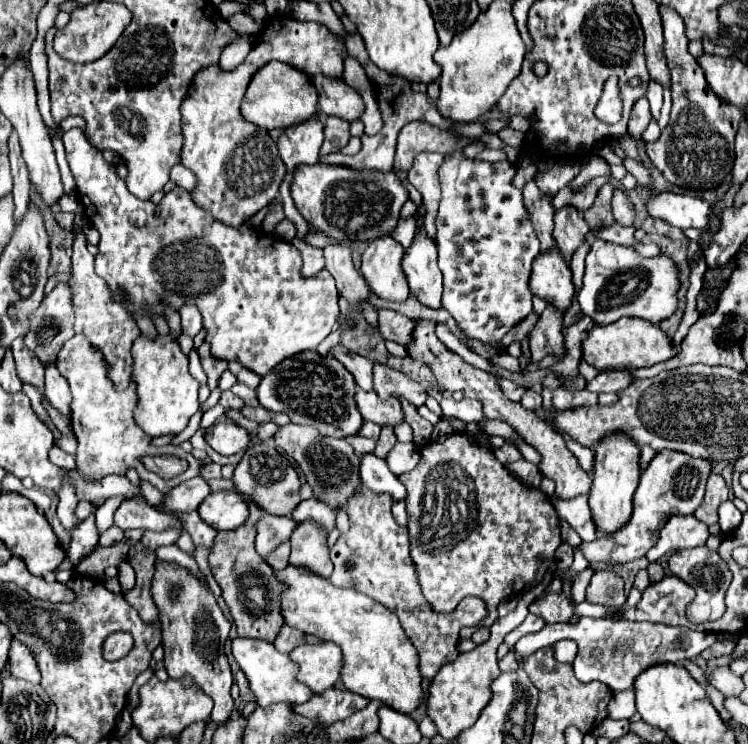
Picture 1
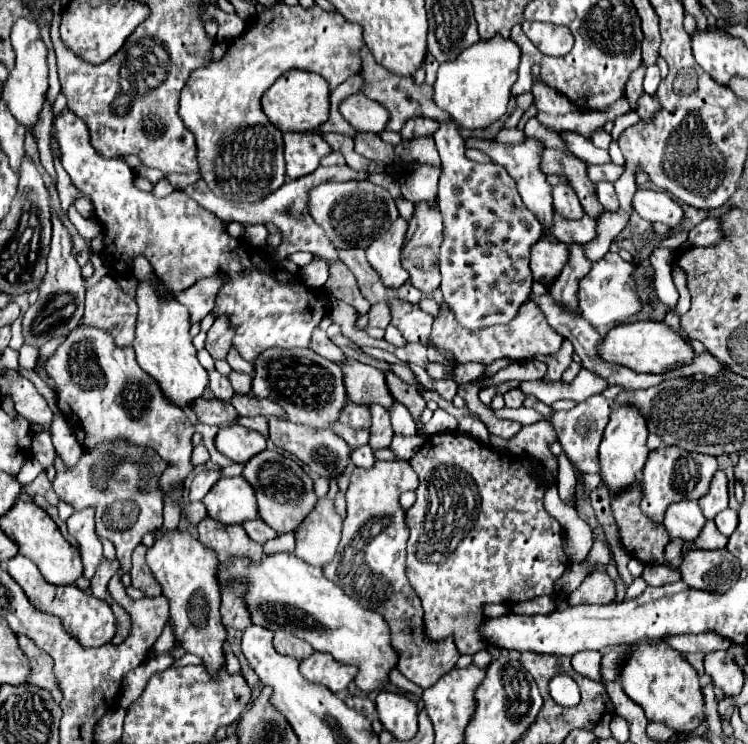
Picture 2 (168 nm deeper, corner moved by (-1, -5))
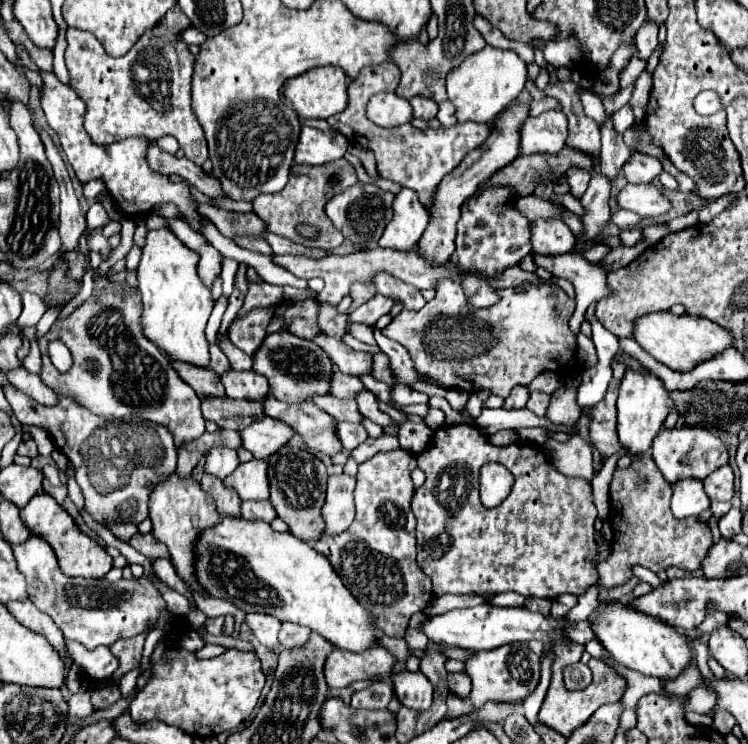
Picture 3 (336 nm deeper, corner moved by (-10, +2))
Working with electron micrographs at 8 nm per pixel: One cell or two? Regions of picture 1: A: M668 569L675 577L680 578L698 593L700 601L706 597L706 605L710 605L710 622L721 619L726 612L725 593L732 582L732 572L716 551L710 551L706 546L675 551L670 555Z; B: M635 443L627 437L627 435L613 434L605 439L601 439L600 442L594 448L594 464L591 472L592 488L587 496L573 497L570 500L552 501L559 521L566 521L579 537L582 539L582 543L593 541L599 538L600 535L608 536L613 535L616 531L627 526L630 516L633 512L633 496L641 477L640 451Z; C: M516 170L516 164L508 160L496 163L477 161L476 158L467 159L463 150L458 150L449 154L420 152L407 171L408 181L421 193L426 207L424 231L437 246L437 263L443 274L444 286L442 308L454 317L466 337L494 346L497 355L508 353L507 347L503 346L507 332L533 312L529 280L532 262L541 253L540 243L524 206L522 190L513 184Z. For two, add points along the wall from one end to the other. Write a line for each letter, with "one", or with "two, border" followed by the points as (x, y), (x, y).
A: one
B: two, border (588, 495), (587, 502), (590, 517), (595, 529), (600, 534)
C: two, border (445, 154), (438, 170), (440, 199), (434, 221), (436, 227), (435, 240)

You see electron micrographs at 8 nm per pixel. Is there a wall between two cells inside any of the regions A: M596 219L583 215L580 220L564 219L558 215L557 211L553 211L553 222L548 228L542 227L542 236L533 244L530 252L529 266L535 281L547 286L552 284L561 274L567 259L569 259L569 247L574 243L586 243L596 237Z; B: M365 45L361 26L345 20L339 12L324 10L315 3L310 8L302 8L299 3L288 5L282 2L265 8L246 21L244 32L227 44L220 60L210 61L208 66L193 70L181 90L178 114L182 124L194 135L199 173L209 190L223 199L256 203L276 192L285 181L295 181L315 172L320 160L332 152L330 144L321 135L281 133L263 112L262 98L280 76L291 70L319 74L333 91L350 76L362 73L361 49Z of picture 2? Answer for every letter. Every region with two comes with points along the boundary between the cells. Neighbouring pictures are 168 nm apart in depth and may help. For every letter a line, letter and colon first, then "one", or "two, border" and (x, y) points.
A: two, border (542, 235), (547, 233), (567, 245)
B: two, border (284, 133), (282, 135), (283, 161), (287, 179)

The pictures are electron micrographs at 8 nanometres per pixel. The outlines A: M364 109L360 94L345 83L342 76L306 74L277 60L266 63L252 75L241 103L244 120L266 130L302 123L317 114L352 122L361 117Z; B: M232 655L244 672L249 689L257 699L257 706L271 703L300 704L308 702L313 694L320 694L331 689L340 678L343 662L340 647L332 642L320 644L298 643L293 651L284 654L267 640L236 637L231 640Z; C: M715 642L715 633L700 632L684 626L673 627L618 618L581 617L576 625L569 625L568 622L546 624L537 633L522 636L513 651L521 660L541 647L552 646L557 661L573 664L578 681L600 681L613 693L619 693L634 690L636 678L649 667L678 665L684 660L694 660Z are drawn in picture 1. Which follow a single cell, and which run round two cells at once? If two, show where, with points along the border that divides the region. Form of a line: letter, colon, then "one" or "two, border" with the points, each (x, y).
A: two, border (309, 74), (309, 79), (317, 96), (316, 108), (318, 113)
B: two, border (289, 654), (289, 658), (296, 665), (297, 669), (294, 677), (304, 684), (312, 694)
C: two, border (551, 645), (561, 638), (572, 639), (576, 644), (576, 654), (573, 663)

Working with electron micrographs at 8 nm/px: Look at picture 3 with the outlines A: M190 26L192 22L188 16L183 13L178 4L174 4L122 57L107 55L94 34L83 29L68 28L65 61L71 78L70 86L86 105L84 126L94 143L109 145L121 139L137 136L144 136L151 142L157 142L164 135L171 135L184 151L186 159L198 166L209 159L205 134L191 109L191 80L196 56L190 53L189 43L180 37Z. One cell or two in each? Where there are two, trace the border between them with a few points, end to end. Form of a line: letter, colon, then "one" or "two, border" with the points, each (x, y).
A: one

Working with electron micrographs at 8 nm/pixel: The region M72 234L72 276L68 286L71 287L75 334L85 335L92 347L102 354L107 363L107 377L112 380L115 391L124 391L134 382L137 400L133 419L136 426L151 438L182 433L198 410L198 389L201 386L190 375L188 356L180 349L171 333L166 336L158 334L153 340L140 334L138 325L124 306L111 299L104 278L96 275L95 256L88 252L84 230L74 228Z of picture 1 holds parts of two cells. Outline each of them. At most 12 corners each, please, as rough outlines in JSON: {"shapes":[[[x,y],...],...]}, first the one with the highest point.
{"shapes":[[[73,229],[75,334],[107,363],[115,391],[132,382],[141,333],[95,272],[86,233]],[[171,333],[132,344],[133,419],[175,436],[201,385]]]}

